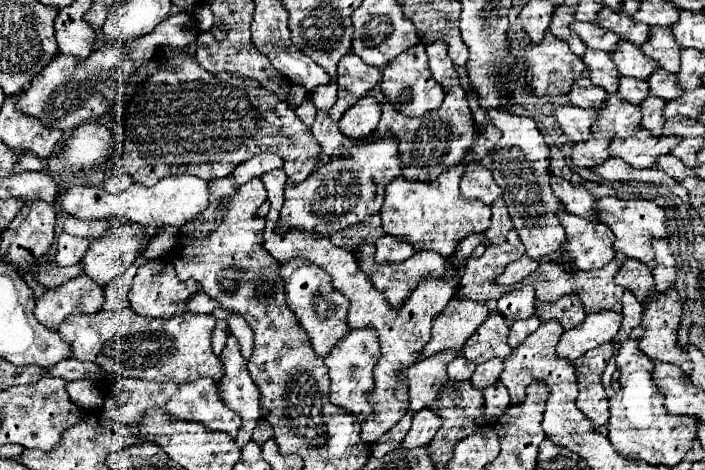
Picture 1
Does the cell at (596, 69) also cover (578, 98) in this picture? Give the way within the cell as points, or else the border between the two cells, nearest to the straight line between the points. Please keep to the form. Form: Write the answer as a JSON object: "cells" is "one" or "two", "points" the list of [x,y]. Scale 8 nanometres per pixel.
{"cells":"two","points":[[585,74],[591,79],[591,82],[593,82],[595,86],[600,86],[601,88],[604,88],[610,95]]}

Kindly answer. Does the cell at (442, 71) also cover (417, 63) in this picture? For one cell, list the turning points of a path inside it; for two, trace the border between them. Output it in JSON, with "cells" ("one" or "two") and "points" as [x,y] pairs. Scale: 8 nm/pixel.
{"cells":"two","points":[[398,111],[405,116],[421,117],[427,112],[436,110],[443,103],[444,90],[431,74],[425,45]]}

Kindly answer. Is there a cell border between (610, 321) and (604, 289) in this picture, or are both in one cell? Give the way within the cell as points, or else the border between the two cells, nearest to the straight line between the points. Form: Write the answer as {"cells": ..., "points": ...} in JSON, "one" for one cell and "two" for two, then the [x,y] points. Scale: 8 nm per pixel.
{"cells":"two","points":[[588,313],[597,313],[600,312],[602,309],[609,309],[614,310],[615,312],[622,313]]}

